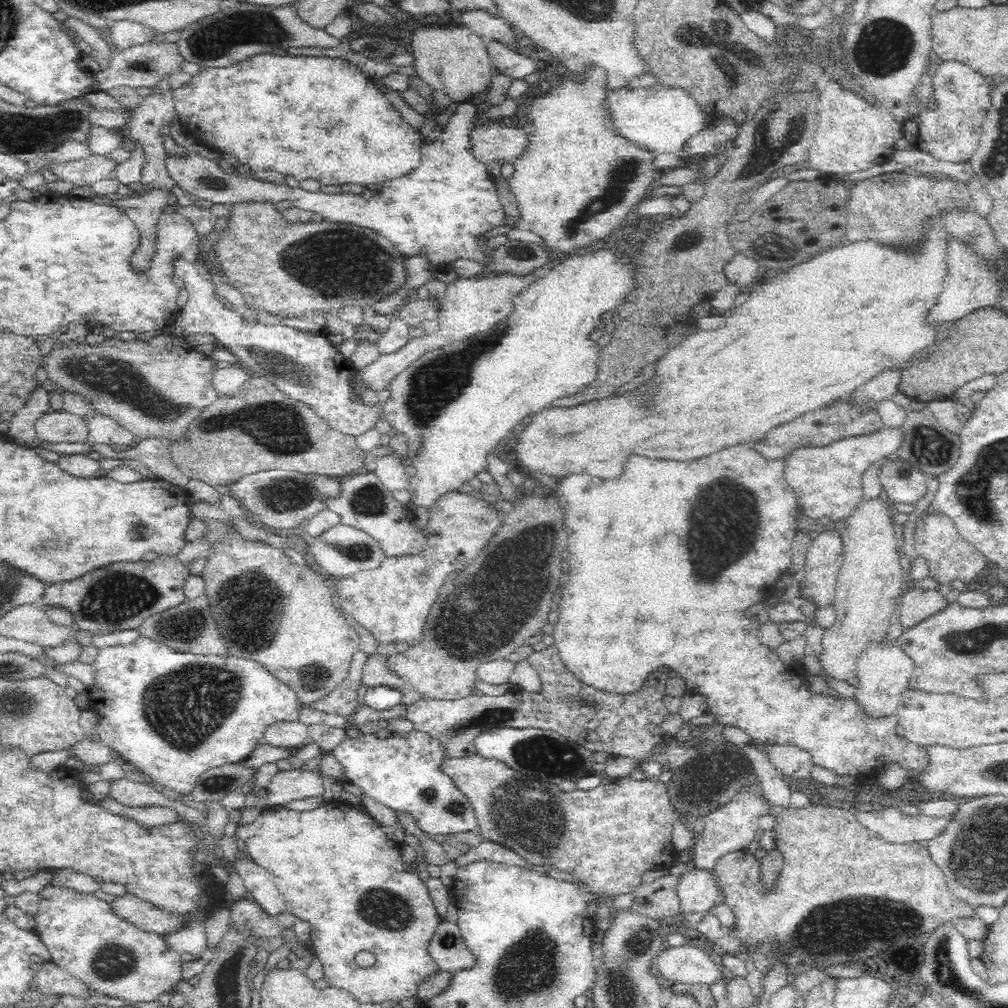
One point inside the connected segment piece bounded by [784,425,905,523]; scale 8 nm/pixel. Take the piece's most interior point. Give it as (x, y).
(827, 480)

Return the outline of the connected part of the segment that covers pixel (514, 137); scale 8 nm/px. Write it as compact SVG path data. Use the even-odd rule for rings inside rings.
M492 120L485 123L474 122L469 130L469 137L473 155L486 165L490 162L499 162L499 160L513 163L520 156L527 143L527 133L524 126L510 127L503 122Z

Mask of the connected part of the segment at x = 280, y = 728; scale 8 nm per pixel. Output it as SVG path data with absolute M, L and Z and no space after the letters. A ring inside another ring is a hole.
M299 720L274 721L264 730L264 742L295 751L308 740L307 726Z

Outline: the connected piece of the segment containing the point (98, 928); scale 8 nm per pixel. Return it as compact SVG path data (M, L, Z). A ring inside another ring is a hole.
M50 883L40 889L38 912L36 912L36 932L46 944L51 961L70 973L74 979L82 982L88 990L103 997L126 1000L128 1002L154 1002L168 992L173 992L182 979L181 953L167 941L165 935L145 932L120 917L112 903L98 898L96 894L78 892L68 886L51 886Z

